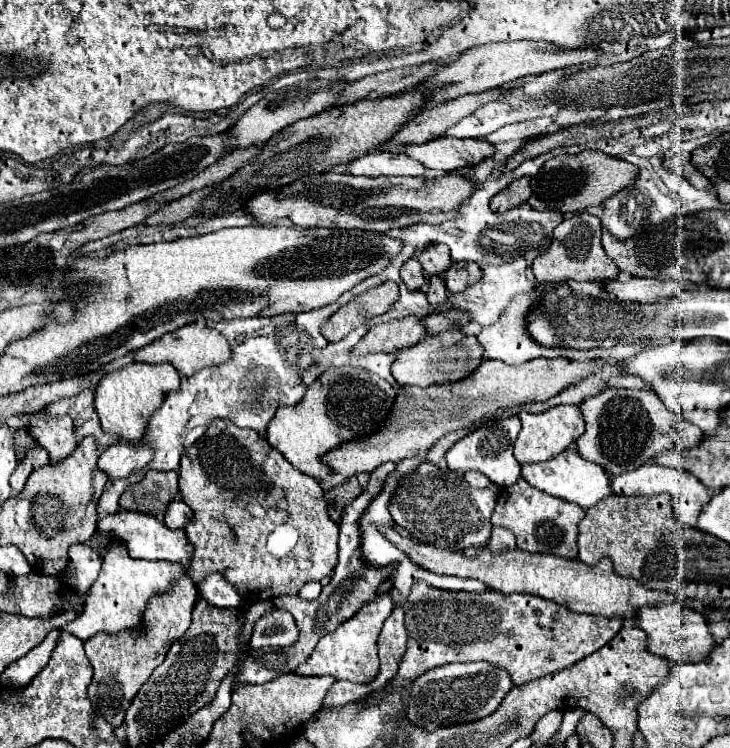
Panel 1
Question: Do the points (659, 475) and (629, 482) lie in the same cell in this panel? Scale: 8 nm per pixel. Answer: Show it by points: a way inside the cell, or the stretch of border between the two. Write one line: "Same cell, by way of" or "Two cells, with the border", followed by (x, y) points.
Same cell, by way of (659, 473)

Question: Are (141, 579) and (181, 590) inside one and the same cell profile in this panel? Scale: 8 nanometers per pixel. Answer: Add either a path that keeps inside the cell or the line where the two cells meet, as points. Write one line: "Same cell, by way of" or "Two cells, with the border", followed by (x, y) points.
Two cells, with the border (143, 621), (151, 600), (155, 596), (168, 594), (168, 591), (171, 591), (172, 583), (175, 583), (176, 579), (180, 579), (186, 573)

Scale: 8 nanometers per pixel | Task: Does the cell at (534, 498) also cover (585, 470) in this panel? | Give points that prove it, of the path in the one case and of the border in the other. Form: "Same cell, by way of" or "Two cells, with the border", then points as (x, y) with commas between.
Two cells, with the border (521, 476), (528, 483), (540, 489), (540, 491), (572, 503), (577, 503), (585, 510)

